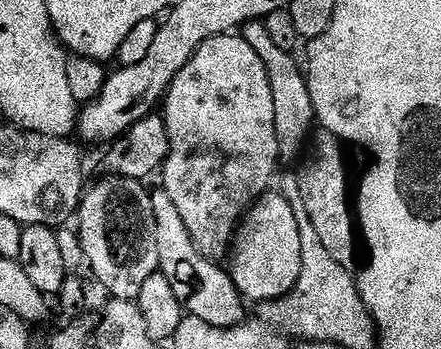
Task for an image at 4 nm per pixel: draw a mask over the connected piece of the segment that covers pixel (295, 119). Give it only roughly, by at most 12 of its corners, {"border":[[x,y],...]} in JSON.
{"border":[[265,22],[242,36],[270,73],[283,158],[303,152],[316,125],[305,72]]}

